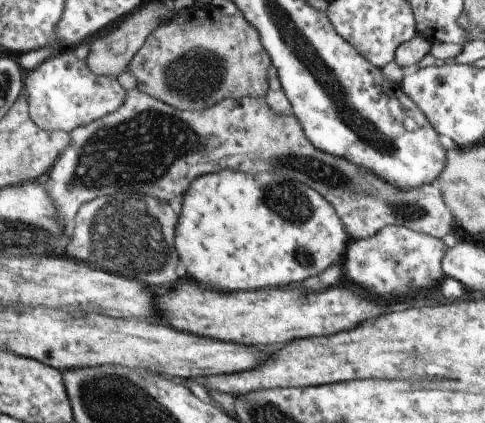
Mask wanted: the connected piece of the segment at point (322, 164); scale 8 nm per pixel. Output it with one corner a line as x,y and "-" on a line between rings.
136,88
129,89
126,92
125,98
122,100
122,103
117,107
117,110
103,115
101,118
98,118
85,126
74,128
71,132
69,132
69,138
67,146
59,153
59,156
55,159
55,162
48,170
48,180
45,183
46,191
54,203
58,224
63,229
67,228
68,231
73,223
76,210
83,203
86,203
95,197
104,197
107,195
115,196
115,194
119,192
135,192
135,195
147,195
178,208
181,206
182,196
187,190
187,187
198,176
215,173
220,170
231,169
234,171
243,171
244,173
255,177
261,173
272,173
273,171
277,171
286,175
289,180
302,182
304,185
307,185
309,188
315,190
315,192
318,192
327,202
329,202
329,204
333,205
335,212
338,214
340,221
343,223
346,233
348,234
350,240
353,241
366,239
372,234
375,234
380,228
387,225
403,225
407,228
412,228
413,230
424,232
430,234
431,236
436,236
438,239
445,234
454,233
451,228
451,224
453,224
452,214
442,201
440,192
435,184
421,185
411,190
402,191
396,189
390,184
387,184
386,181
376,177
372,172
366,172
364,168
352,165
350,162
347,162
342,158
334,157
330,154
325,154
324,152
317,150
314,146
311,146
311,143
305,138
302,128
299,126
298,120
292,115
292,112
289,115
275,115
274,111
266,105
264,97
240,97
235,99
223,98
223,100
215,103
213,106
206,107
200,111
180,111
179,109
174,109
173,107
170,107
169,105
150,97
145,93
142,93

